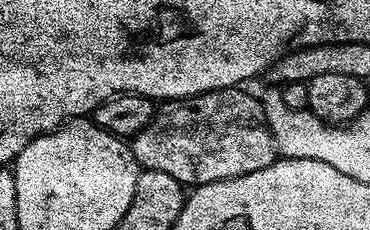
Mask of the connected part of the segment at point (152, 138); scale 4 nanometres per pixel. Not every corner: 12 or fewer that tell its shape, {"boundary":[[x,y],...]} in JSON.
{"boundary":[[242,87],[164,101],[132,137],[184,187],[273,164],[264,103]]}

